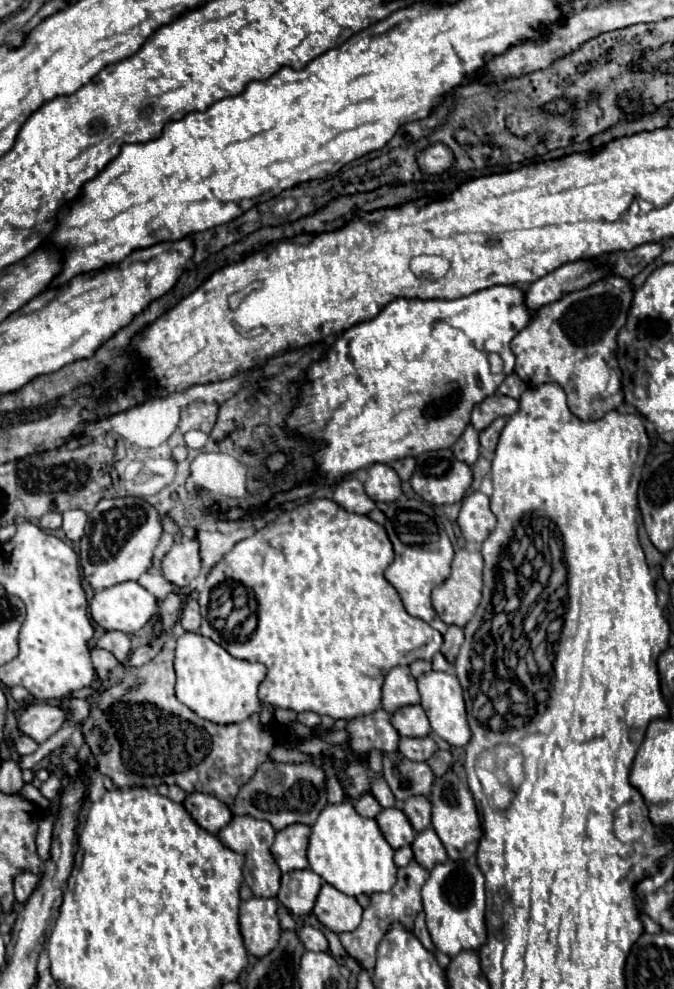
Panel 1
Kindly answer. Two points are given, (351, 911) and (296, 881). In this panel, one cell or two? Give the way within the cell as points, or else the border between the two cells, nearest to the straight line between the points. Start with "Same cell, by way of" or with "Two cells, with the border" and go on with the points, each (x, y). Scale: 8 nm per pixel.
Two cells, with the border (311, 914), (312, 909), (316, 904), (318, 893), (322, 888), (323, 882)

